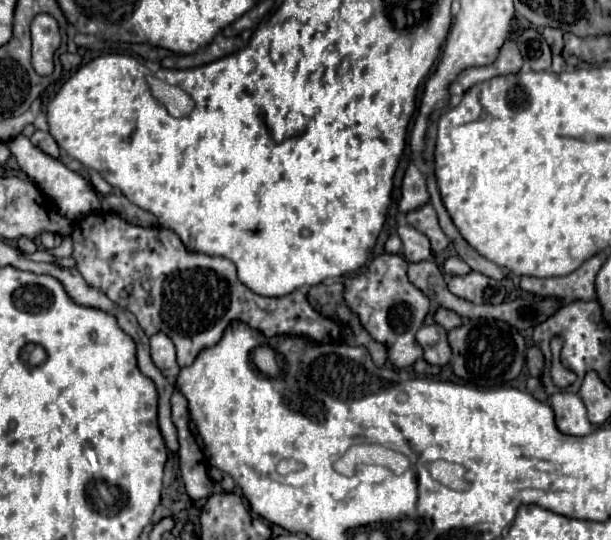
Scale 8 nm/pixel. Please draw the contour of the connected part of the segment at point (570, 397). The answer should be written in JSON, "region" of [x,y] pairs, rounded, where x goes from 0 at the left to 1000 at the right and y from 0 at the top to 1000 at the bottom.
{"region":[[[935,726],[905,730],[902,752],[908,759],[908,781],[918,800],[935,807],[957,807],[971,796],[961,774],[957,748],[944,730],[935,730]]]}

